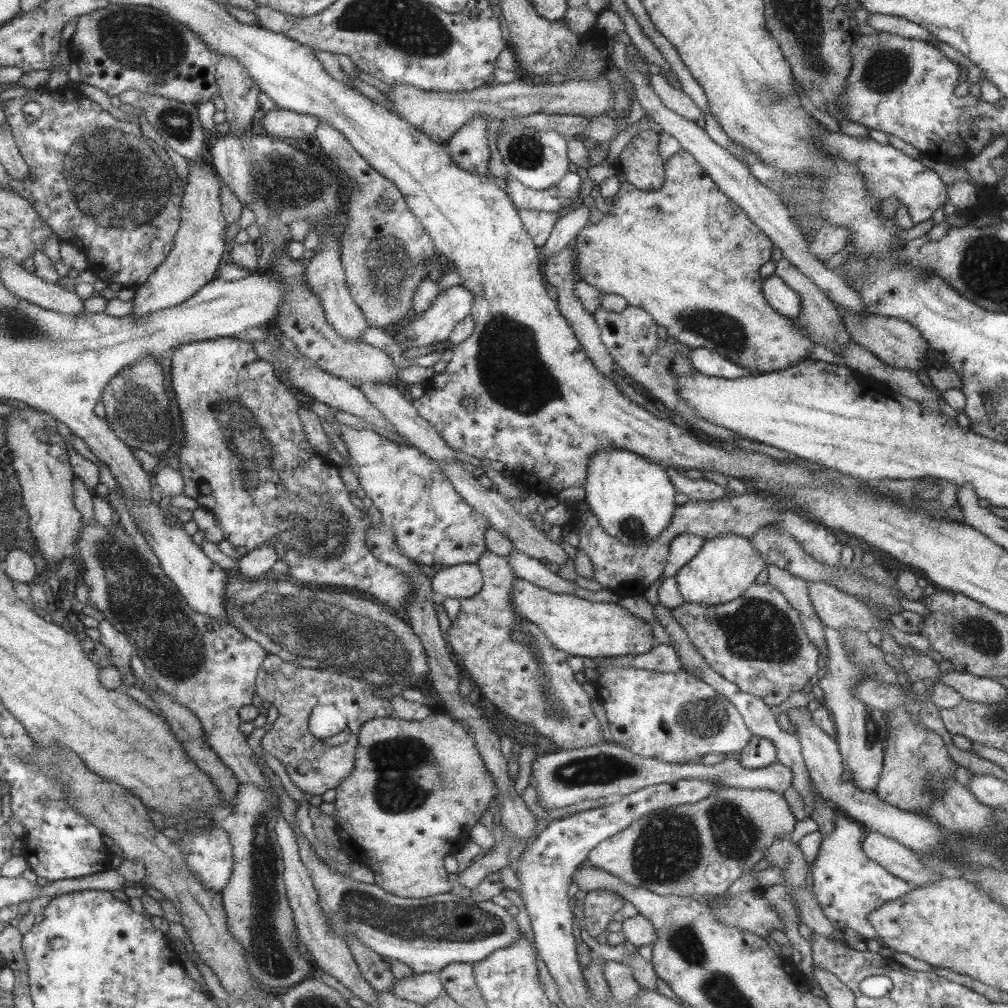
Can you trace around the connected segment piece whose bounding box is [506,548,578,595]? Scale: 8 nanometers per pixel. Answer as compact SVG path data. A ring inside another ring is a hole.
M511 548L506 558L512 572L517 577L521 577L521 579L541 588L548 589L549 592L573 595L575 588L578 587L576 583L563 579L557 573L549 571L545 564L542 564L539 560L531 558L515 550L515 548Z

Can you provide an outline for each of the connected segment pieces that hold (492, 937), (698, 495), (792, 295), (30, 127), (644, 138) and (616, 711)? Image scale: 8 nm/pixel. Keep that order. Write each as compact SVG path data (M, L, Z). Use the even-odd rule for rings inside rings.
M296 822L292 832L296 837L298 856L307 870L317 902L327 918L329 928L345 942L347 934L367 946L377 955L399 960L415 974L438 973L451 963L477 963L494 951L513 945L519 936L514 917L492 901L475 902L471 897L441 893L420 899L395 896L380 886L362 884L339 874L319 861L307 838Z
M670 467L665 469L667 476L677 488L677 492L685 494L686 498L693 501L717 501L717 499L729 499L726 489L709 482L704 478L689 480L684 476L685 470Z
M773 274L764 280L761 290L768 304L784 317L797 318L799 309L801 309L801 300L799 300L797 292L793 292L779 277Z
M73 83L72 86L64 85L61 89L54 92L45 92L42 88L27 89L27 94L21 97L14 97L3 101L1 107L8 116L9 126L12 128L14 136L16 137L16 143L19 145L21 154L25 157L25 161L29 165L30 175L27 180L18 181L10 177L8 185L15 192L19 193L22 197L30 200L33 204L33 208L40 212L43 220L53 229L56 239L72 244L79 247L87 256L90 262L88 270L95 274L99 279L105 283L116 282L122 287L135 289L139 285L142 285L148 280L148 276L156 270L157 266L160 266L164 262L165 257L169 254L169 251L173 248L173 239L177 230L180 230L180 200L184 196L183 182L177 178L175 168L171 164L171 160L167 158L167 154L157 146L153 140L145 138L143 134L139 136L139 128L137 128L137 122L121 122L117 120L115 116L112 116L107 110L103 110L97 102L93 102L83 94L78 84ZM31 100L40 103L43 111L39 119L27 122L25 114L23 114L23 106L25 102L31 102Z
M641 130L619 153L612 172L643 192L663 185L663 162L657 154L657 134Z
M596 667L597 681L592 680L597 700L605 709L607 730L615 745L643 757L651 757L668 763L696 762L704 754L740 752L752 738L743 717L727 697L695 678L687 670L657 672L633 667Z

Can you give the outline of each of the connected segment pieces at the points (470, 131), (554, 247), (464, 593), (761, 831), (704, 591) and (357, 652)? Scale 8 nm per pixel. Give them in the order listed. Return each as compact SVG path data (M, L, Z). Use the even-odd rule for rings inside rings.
M487 116L471 118L445 145L449 156L459 168L473 172L477 176L487 175L487 126L490 120Z
M583 202L578 204L575 210L556 219L545 244L542 246L541 254L543 260L549 256L561 252L568 243L572 243L577 233L589 222L589 208Z
M476 564L437 567L430 579L431 590L439 599L457 598L470 601L483 586L483 576Z
M717 787L717 790L709 794L708 798L701 799L695 804L681 804L674 808L663 808L655 812L649 812L639 820L635 820L629 827L625 827L624 831L617 835L611 836L603 843L597 844L587 856L587 864L594 869L600 869L615 876L624 884L634 888L643 888L650 892L657 893L659 896L663 894L675 894L675 896L701 896L701 894L723 894L737 880L745 870L750 870L756 862L766 854L768 847L771 847L778 839L785 839L792 832L797 832L797 824L801 824L801 820L797 820L797 816L793 816L793 808L789 808L789 800L785 800L785 792L773 792L767 788L757 788L755 791L746 790L746 788L729 788Z
M727 532L715 538L705 539L693 558L685 562L674 577L683 603L714 606L736 599L741 592L754 584L755 576L765 566L763 558L753 548L749 537Z
M231 572L227 574L227 580L225 580L223 599L225 599L223 605L226 610L227 622L236 629L239 629L243 635L249 637L249 640L257 641L257 644L260 644L261 648L264 648L265 652L269 652L270 654L265 658L264 662L260 664L260 671L257 672L256 691L259 700L267 700L267 702L270 702L271 706L277 709L278 716L271 725L271 728L263 735L260 740L260 746L263 752L269 753L279 760L287 776L289 776L290 781L295 784L303 794L310 794L313 798L320 796L325 790L334 789L337 787L337 784L340 784L352 772L352 768L355 766L356 748L359 746L361 725L374 718L383 718L393 715L394 711L391 708L391 704L389 704L389 699L377 697L373 693L376 685L381 688L389 688L392 684L399 684L402 685L403 688L417 688L417 686L424 682L425 676L429 680L428 657L425 656L425 650L424 646L421 644L421 639L413 632L412 624L406 624L405 620L402 620L403 612L393 611L393 608L385 607L385 604L381 604L381 600L375 600L373 595L369 595L367 592L345 592L345 588L341 588L341 592L335 592L333 588L323 588L319 586L319 584L300 584L288 578L278 580L278 578L268 579L263 576L254 580L249 580L235 572ZM321 704L334 704L344 711L346 715L346 726L349 726L347 744L331 747L327 745L327 743L323 743L321 739L315 738L311 732L309 732L307 726L309 714L311 714L313 706L319 706Z

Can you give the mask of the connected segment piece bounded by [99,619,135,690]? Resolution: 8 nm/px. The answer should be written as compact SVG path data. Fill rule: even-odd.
M103 619L100 622L99 630L99 640L103 641L103 645L107 645L111 651L111 665L121 671L121 690L127 686L133 686L135 678L133 678L129 660L133 648L129 646L129 640L109 619Z

